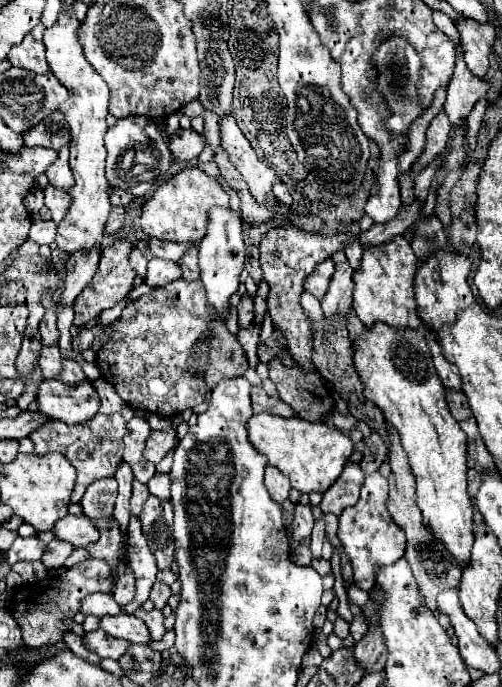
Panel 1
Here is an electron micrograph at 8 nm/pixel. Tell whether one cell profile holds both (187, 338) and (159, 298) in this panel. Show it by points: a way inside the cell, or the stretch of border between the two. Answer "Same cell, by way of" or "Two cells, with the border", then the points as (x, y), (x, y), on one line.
Same cell, by way of (172, 319)

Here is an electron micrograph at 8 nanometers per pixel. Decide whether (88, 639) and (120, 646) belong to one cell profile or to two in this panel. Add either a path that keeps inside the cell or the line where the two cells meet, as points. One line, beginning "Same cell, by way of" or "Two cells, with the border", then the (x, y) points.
Same cell, by way of (112, 651)

